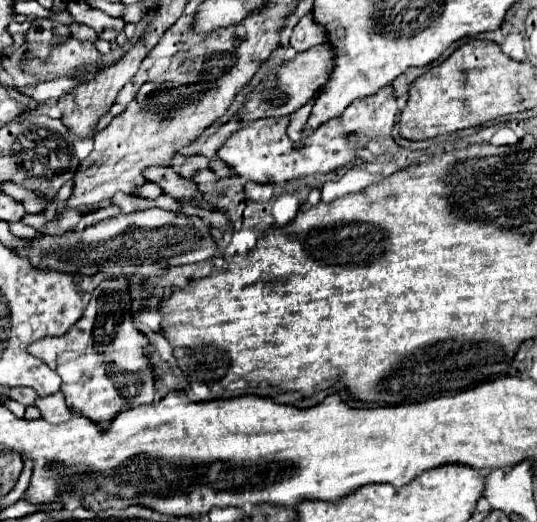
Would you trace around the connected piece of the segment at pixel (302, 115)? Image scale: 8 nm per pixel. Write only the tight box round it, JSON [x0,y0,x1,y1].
[287,93,318,142]

